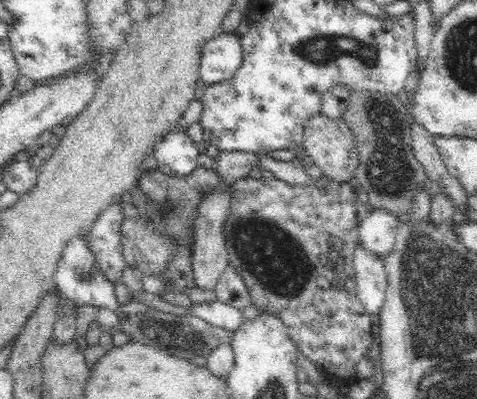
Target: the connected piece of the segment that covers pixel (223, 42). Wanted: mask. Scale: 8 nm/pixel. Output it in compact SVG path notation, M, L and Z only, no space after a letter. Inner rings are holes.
M221 33L204 45L199 78L207 86L223 83L233 78L243 59L240 36L237 33Z

